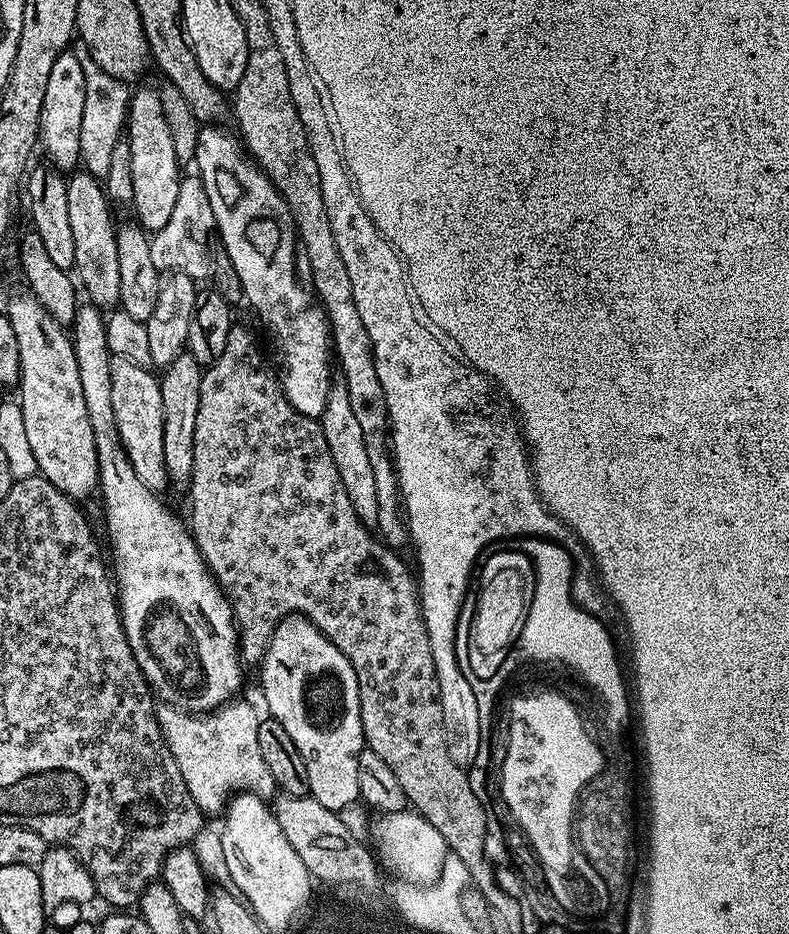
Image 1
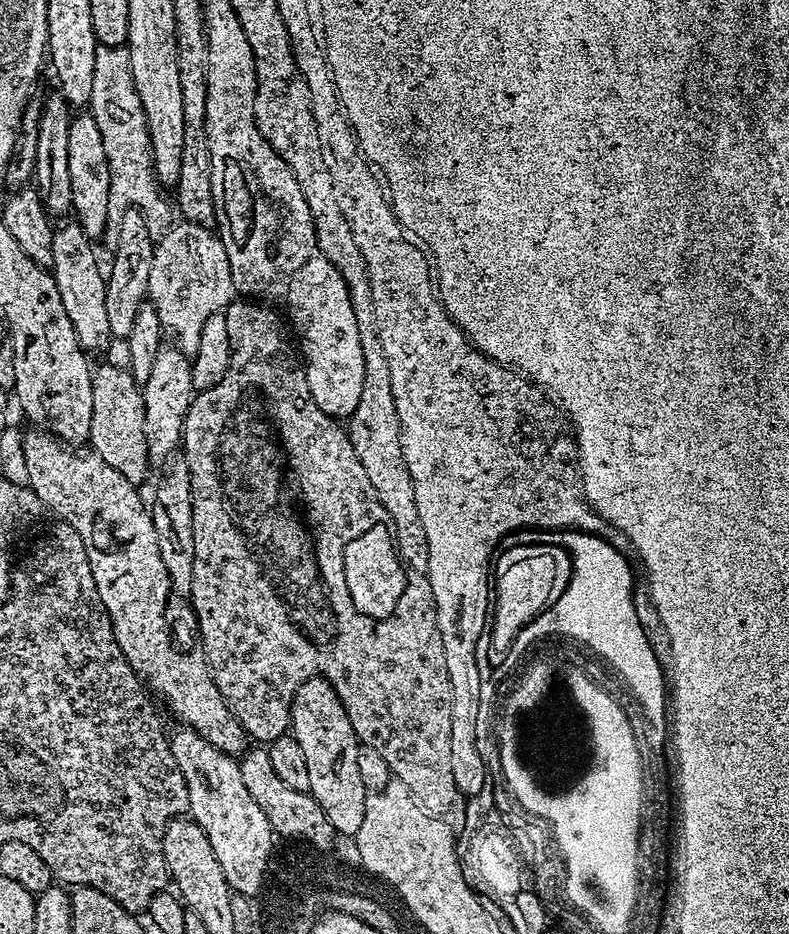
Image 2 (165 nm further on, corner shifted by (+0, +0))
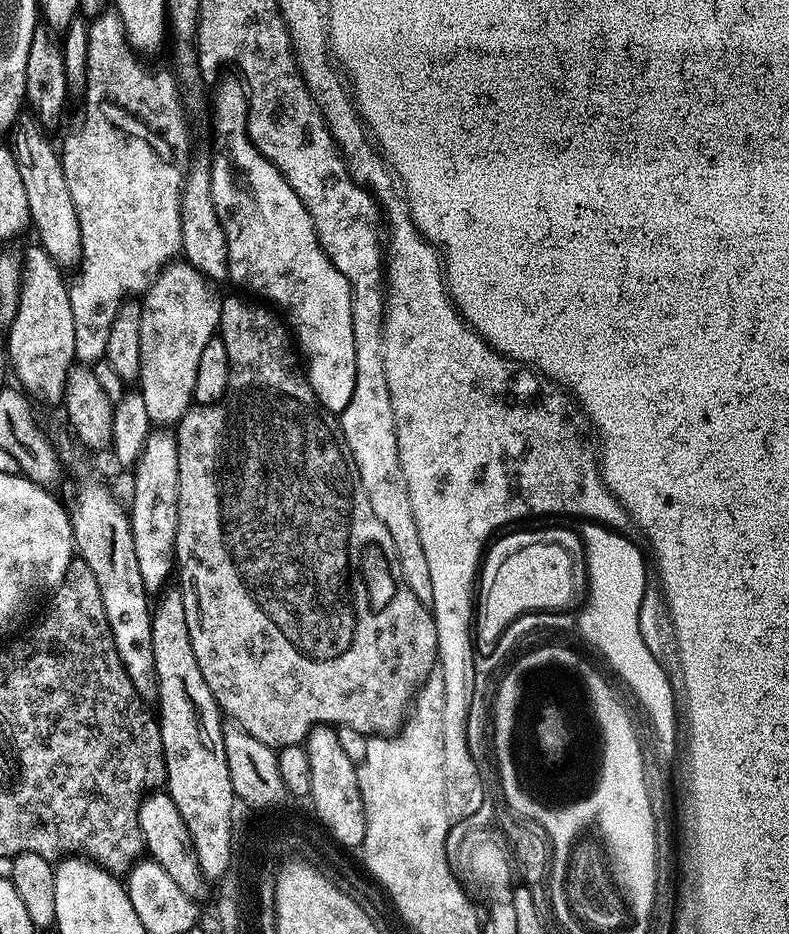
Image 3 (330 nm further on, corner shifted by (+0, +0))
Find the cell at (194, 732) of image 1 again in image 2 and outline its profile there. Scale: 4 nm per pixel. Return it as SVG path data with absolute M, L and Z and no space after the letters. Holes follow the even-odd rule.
M28 430L23 433L24 441L22 442L22 455L26 460L26 478L28 479L27 487L39 498L41 505L45 509L49 508L53 512L57 521L74 526L74 530L78 530L78 534L82 538L82 546L86 546L86 558L90 558L90 570L94 574L94 586L98 590L98 598L102 602L102 606L106 610L106 614L112 623L114 630L114 638L118 642L118 646L122 650L122 654L126 658L128 665L136 672L141 681L146 685L147 691L153 697L160 696L160 700L180 719L179 723L186 728L192 728L206 742L210 742L218 750L222 750L227 756L239 757L241 753L249 747L250 737L244 731L243 726L238 722L238 718L234 718L234 714L230 710L230 706L226 706L226 702L222 698L222 694L218 694L218 686L214 686L212 675L208 669L208 661L204 659L203 651L196 652L179 652L176 644L172 641L172 632L168 629L168 616L170 617L170 597L173 595L172 583L166 574L166 566L162 563L162 554L158 554L158 534L154 534L154 522L152 521L152 513L149 505L144 504L144 500L139 496L137 485L131 484L126 478L122 478L122 474L118 474L118 470L114 470L114 466L110 466L103 460L97 452L91 450L77 450L75 447L69 446L56 439L51 432L43 430Z

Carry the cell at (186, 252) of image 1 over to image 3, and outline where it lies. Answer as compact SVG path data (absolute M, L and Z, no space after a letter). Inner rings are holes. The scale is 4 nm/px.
M187 262L169 263L160 269L156 280L142 296L141 303L141 360L138 383L145 400L149 418L156 424L178 422L193 407L193 392L198 362L206 344L217 335L220 327L221 297L211 288L210 280L203 272Z

